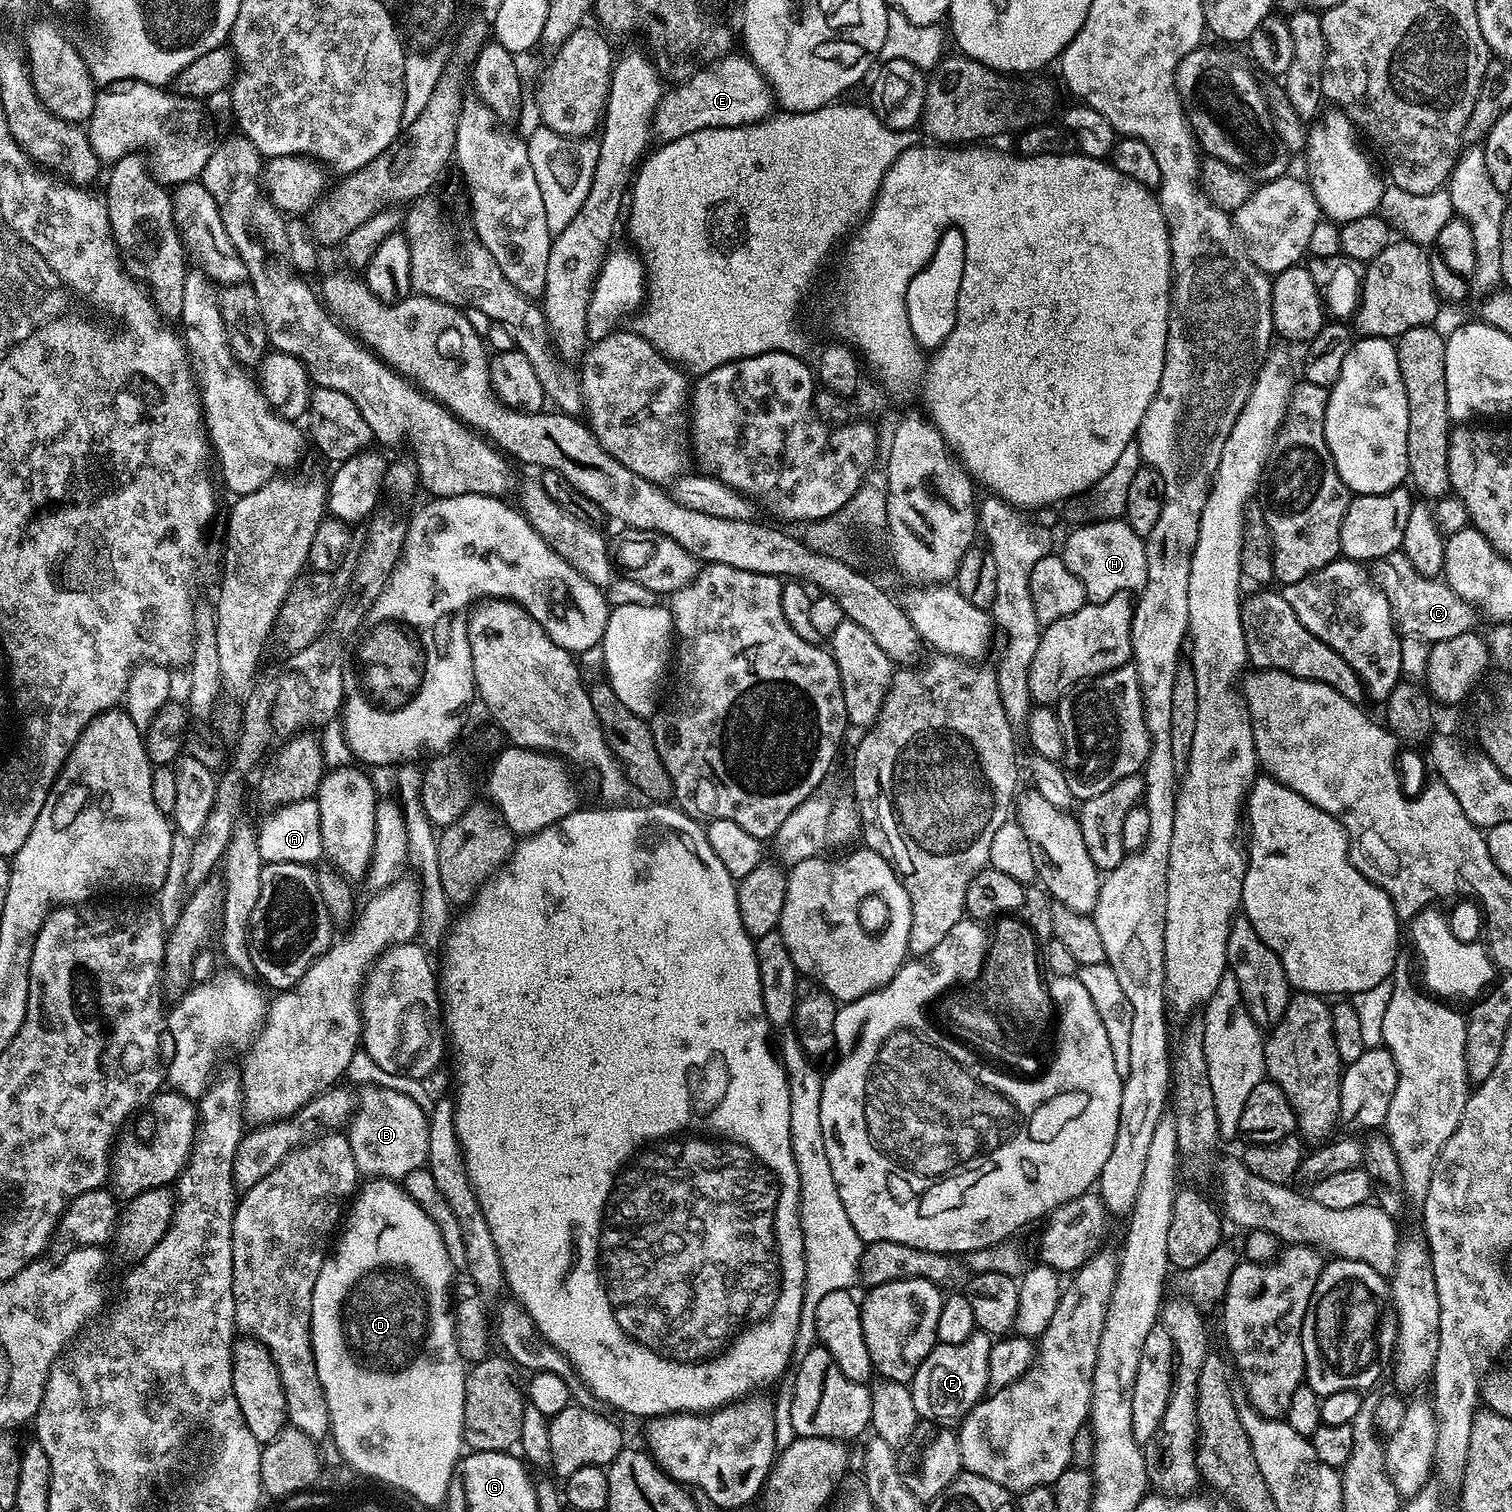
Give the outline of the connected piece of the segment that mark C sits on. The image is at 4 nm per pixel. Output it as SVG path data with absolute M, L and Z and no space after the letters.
M1397 550L1378 558L1371 565L1370 571L1377 588L1382 594L1386 594L1392 619L1405 637L1435 642L1455 638L1458 634L1466 634L1477 627L1477 609L1463 600L1443 579L1418 574L1418 570L1414 570L1414 566L1410 566L1410 562L1404 557L1403 551Z

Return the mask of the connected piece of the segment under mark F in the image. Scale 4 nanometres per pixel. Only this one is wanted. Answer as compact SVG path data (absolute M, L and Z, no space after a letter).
M977 1330L966 1342L941 1344L937 1342L918 1366L916 1377L910 1382L914 1410L918 1410L921 1421L939 1424L941 1428L959 1425L971 1408L984 1399L989 1391L988 1367L993 1337Z

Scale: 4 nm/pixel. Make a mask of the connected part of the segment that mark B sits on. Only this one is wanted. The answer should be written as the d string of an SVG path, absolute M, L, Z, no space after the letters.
M368 1086L363 1091L355 1101L352 1119L346 1128L356 1171L368 1178L403 1181L410 1170L418 1170L428 1163L427 1111L398 1090Z

